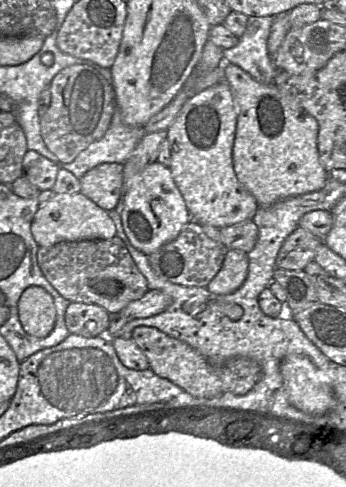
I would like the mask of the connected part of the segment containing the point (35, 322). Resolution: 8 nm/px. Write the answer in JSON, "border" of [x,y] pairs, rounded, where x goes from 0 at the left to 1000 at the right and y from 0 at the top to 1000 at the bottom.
{"border":[[[113,587],[75,591],[52,620],[52,647],[78,686],[110,694],[139,690],[162,659],[150,608]]]}

